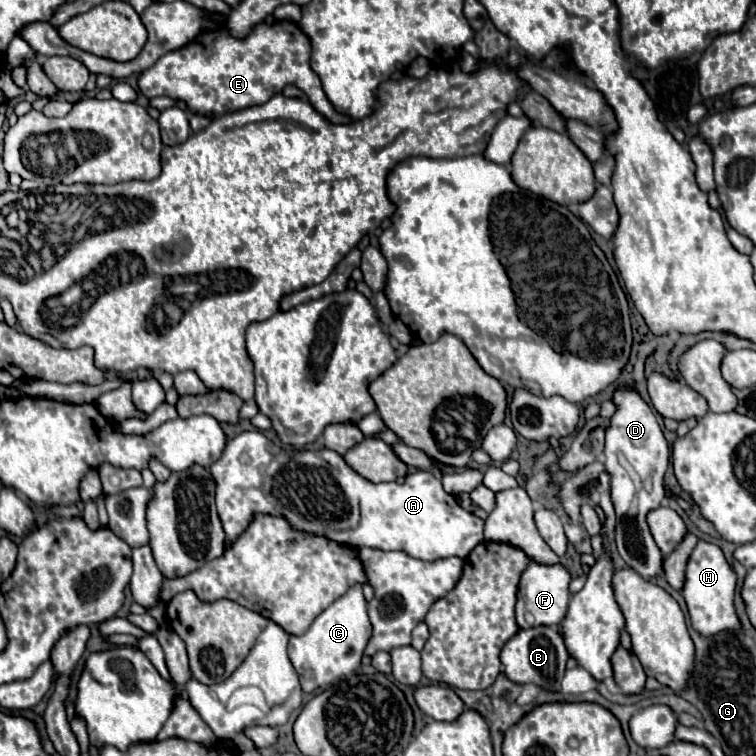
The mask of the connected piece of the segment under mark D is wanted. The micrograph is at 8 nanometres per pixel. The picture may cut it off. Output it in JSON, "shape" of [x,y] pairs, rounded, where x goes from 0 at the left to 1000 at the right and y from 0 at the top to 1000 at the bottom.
{"shape":[[[835,513],[813,519],[816,545],[808,553],[800,579],[800,624],[808,630],[808,664],[816,680],[813,722],[819,735],[845,762],[866,767],[877,762],[877,733],[864,717],[856,696],[858,675],[866,675],[880,661],[877,630],[885,616],[885,590],[869,561],[864,542]]]}

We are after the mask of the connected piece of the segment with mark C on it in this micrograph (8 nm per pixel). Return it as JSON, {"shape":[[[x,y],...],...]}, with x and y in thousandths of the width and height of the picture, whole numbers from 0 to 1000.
{"shape":[[[478,772],[464,775],[451,791],[433,802],[398,841],[382,844],[382,873],[390,881],[401,915],[417,915],[438,905],[443,897],[467,889],[478,878],[480,860],[491,844],[491,823],[485,815],[485,796],[478,783]]]}

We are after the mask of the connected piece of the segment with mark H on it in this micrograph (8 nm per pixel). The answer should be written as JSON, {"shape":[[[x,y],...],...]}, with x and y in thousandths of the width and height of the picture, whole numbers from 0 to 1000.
{"shape":[[[925,714],[922,725],[917,728],[911,746],[909,746],[903,791],[906,791],[909,804],[911,804],[914,828],[927,841],[946,841],[951,836],[980,833],[980,823],[978,823],[972,802],[970,802],[972,775],[975,775],[975,762],[972,762],[970,751],[962,746],[954,725],[946,720],[935,720],[935,717]]]}

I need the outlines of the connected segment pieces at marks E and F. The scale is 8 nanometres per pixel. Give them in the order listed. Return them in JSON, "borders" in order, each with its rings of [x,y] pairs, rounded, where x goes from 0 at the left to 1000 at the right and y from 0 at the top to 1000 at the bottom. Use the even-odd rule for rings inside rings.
{"borders":[[[[276,13],[269,16],[287,26],[287,37],[266,40],[250,58],[237,66],[221,69],[200,90],[189,93],[181,103],[181,122],[187,127],[221,127],[245,135],[250,151],[290,156],[308,146],[343,140],[345,135],[353,135],[361,124],[369,124],[380,111],[390,111],[406,124],[417,146],[425,148],[433,159],[438,159],[440,164],[464,161],[459,153],[448,151],[430,130],[425,106],[409,87],[411,56],[406,45],[393,34],[393,29],[345,29],[337,32],[324,50],[311,50],[303,45],[298,19]]],[[[700,743],[697,754],[689,762],[687,772],[687,791],[684,791],[684,825],[687,831],[705,831],[705,828],[739,828],[750,810],[753,796],[753,770],[755,762],[747,749],[718,749],[710,743]]]]}

